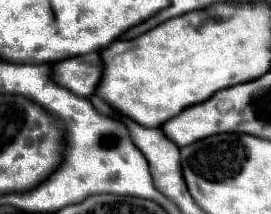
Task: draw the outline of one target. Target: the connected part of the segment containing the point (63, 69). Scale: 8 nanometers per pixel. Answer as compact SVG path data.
M97 52L67 58L51 66L51 80L77 96L91 96L101 78L101 58Z

